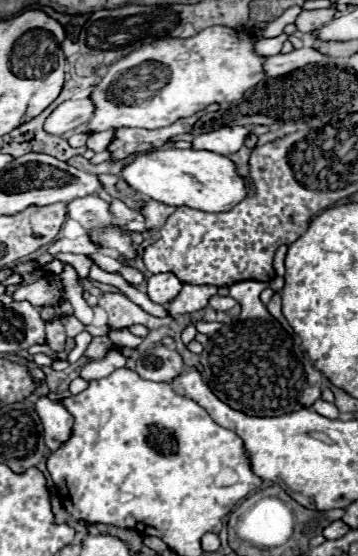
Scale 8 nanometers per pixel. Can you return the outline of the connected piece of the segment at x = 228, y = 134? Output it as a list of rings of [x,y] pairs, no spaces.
[[[221,127],[217,131],[193,137],[191,147],[203,149],[203,151],[213,151],[219,155],[231,155],[241,149],[247,135],[249,135],[247,127]]]

